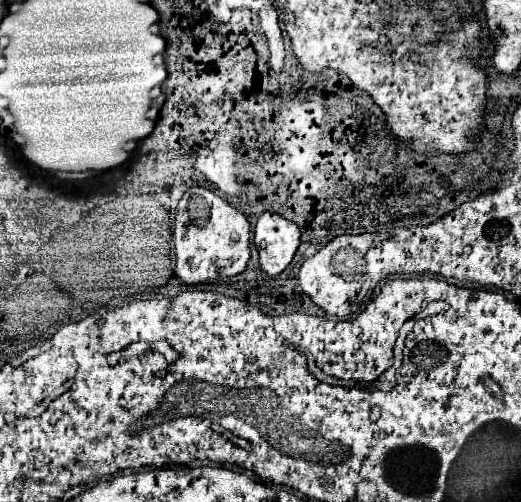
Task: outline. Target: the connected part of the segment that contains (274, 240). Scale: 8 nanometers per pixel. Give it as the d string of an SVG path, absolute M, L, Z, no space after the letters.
M264 212L256 222L254 242L260 254L261 269L276 276L290 264L300 244L300 230L294 222L276 212Z

